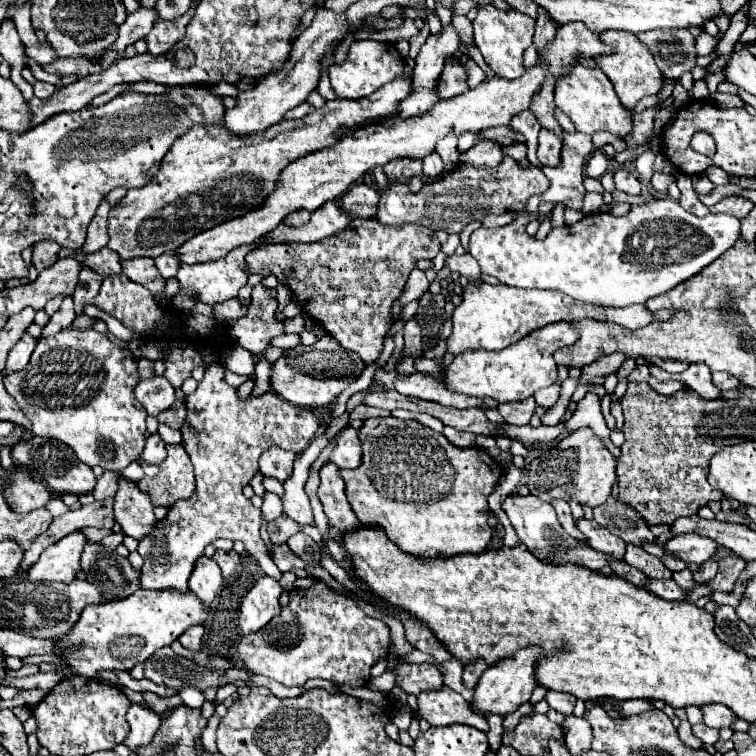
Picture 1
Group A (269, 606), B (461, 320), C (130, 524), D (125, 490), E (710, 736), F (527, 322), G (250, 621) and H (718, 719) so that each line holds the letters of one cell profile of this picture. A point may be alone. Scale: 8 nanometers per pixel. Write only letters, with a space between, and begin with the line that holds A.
A G
B F
C D
E
H

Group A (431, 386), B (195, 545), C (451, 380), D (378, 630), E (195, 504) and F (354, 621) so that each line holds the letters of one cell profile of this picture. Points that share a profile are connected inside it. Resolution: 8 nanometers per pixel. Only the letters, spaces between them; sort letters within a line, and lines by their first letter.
A
B E
C
D F

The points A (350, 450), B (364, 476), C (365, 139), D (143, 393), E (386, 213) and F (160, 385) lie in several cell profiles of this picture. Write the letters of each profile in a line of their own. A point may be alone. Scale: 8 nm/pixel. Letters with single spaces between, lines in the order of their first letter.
A
B
C
D F
E

